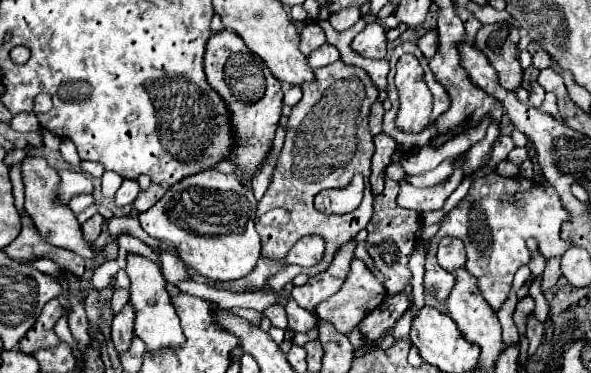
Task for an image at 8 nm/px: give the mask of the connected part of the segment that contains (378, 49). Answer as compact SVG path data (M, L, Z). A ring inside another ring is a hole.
M368 24L354 40L352 48L364 58L384 58L388 52L386 30L380 24Z

